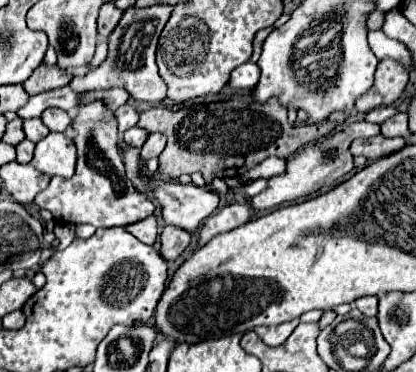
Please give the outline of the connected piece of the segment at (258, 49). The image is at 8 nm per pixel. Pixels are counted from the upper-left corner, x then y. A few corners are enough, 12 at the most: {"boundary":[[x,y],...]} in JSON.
{"boundary":[[266,27],[254,37],[254,55],[250,61],[258,61],[262,53],[262,43],[274,27]]}

